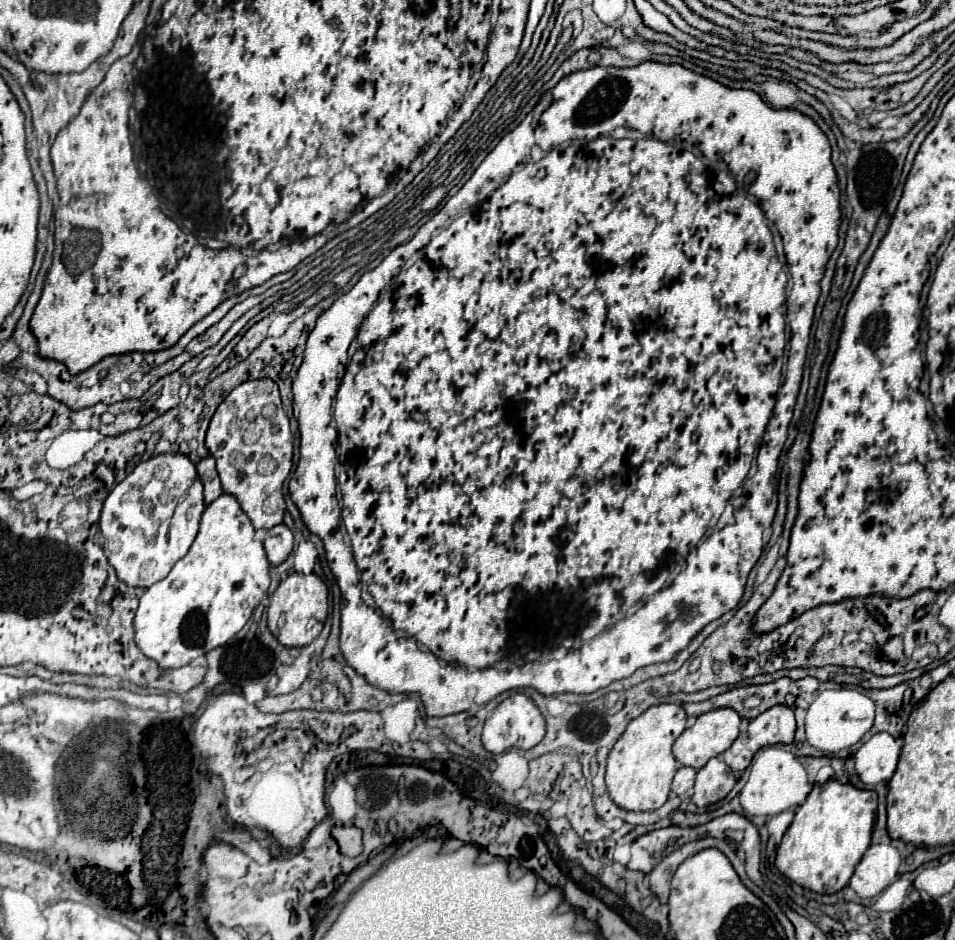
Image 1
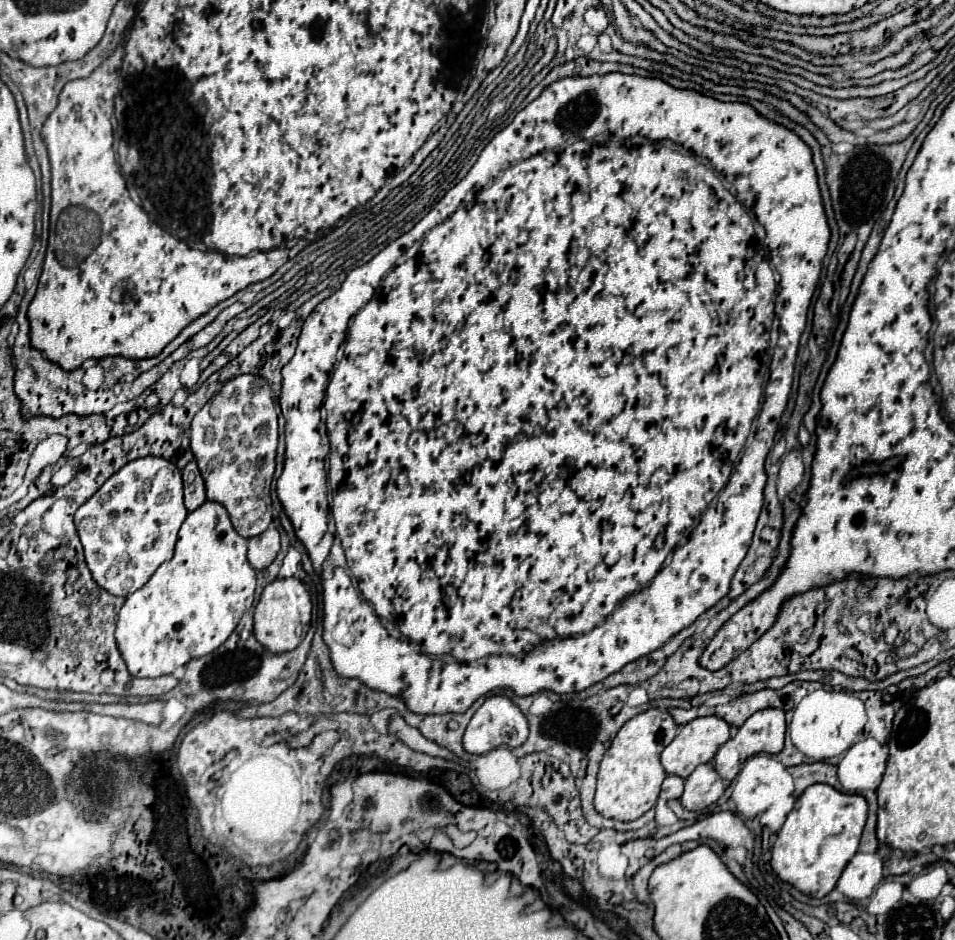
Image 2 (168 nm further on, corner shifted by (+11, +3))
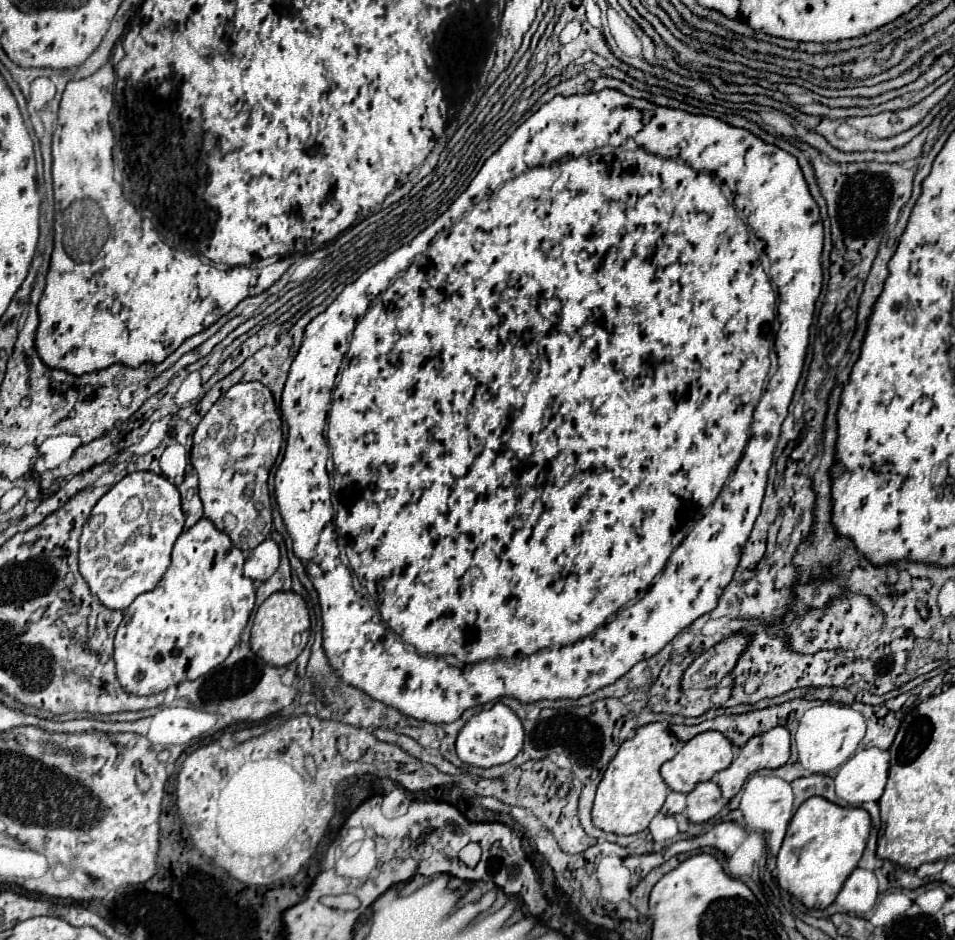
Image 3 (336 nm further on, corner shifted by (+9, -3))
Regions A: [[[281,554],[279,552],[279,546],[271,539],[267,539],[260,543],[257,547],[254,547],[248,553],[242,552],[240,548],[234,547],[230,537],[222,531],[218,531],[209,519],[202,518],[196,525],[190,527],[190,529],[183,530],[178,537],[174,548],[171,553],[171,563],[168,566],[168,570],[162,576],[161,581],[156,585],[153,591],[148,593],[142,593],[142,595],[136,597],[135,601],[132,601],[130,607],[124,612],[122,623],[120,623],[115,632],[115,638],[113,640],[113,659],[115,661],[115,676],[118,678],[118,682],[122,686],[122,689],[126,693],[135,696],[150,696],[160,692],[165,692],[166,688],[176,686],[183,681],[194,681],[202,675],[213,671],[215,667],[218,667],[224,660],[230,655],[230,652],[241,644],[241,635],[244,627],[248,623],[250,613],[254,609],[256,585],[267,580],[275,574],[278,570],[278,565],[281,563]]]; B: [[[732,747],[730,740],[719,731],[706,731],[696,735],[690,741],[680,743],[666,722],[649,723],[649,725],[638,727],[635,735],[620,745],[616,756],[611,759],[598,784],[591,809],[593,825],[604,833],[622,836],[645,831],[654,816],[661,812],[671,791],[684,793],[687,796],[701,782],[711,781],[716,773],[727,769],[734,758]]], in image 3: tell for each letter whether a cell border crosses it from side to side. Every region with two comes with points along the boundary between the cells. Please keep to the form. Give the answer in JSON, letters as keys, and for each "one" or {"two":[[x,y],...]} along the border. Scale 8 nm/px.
{"A":{"two":[[246,553],[242,565],[242,573],[257,583]]},"B":{"two":[[680,743],[677,752],[659,769],[659,774],[670,791]]}}

